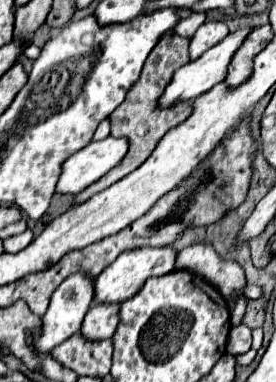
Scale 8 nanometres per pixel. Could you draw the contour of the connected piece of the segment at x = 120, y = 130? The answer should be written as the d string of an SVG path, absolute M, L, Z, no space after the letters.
M172 35L172 37L162 37L158 41L158 45L150 51L146 63L144 63L144 69L140 73L140 79L130 87L128 95L126 95L126 101L122 101L122 105L118 105L114 109L114 113L110 115L110 123L112 123L112 135L114 137L128 137L130 139L130 151L128 155L124 157L124 161L112 169L106 177L102 177L100 181L96 181L94 185L90 185L88 189L84 189L82 193L76 195L76 203L82 203L86 199L90 199L92 195L104 191L106 187L110 187L112 183L116 183L118 179L122 179L124 175L132 173L134 169L138 169L146 157L152 153L152 149L156 147L156 143L164 137L164 133L174 127L178 121L176 121L176 113L174 113L174 107L170 109L160 109L158 107L158 97L162 93L162 89L165 89L168 83L172 79L172 73L182 67L184 63L188 61L188 39L182 39L178 35Z

